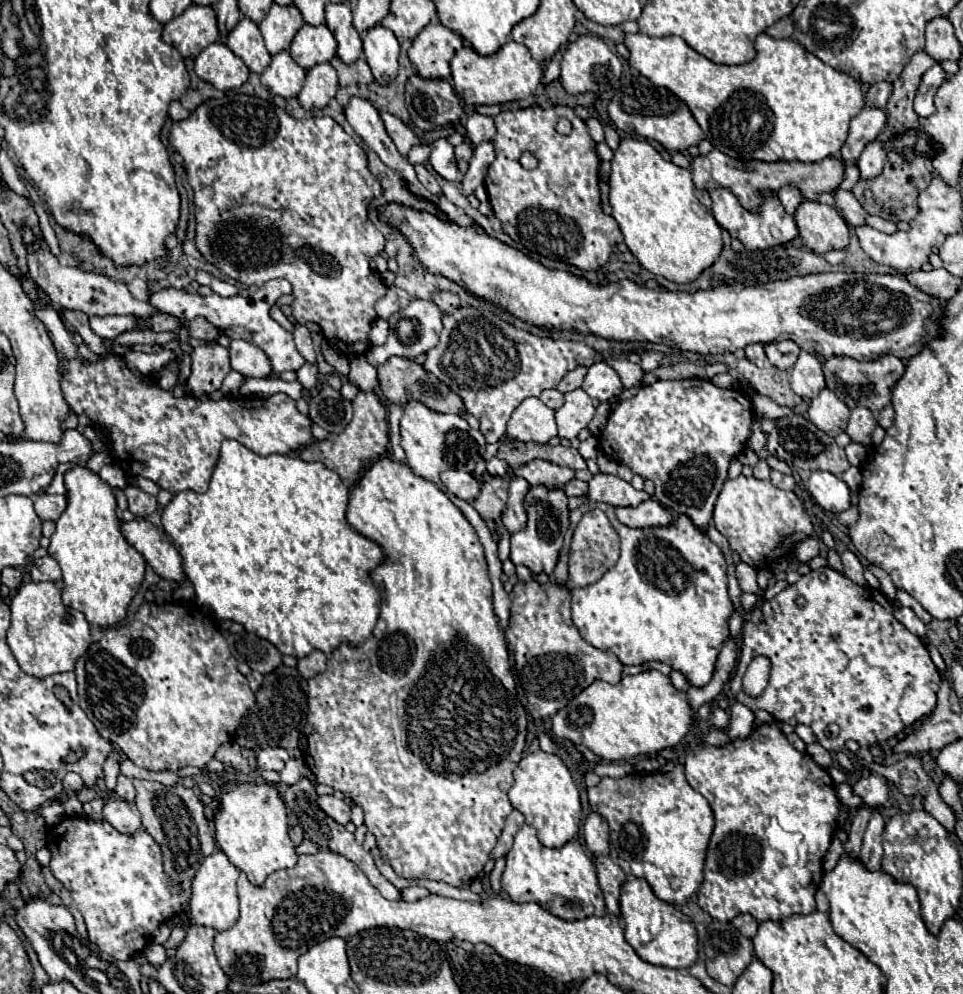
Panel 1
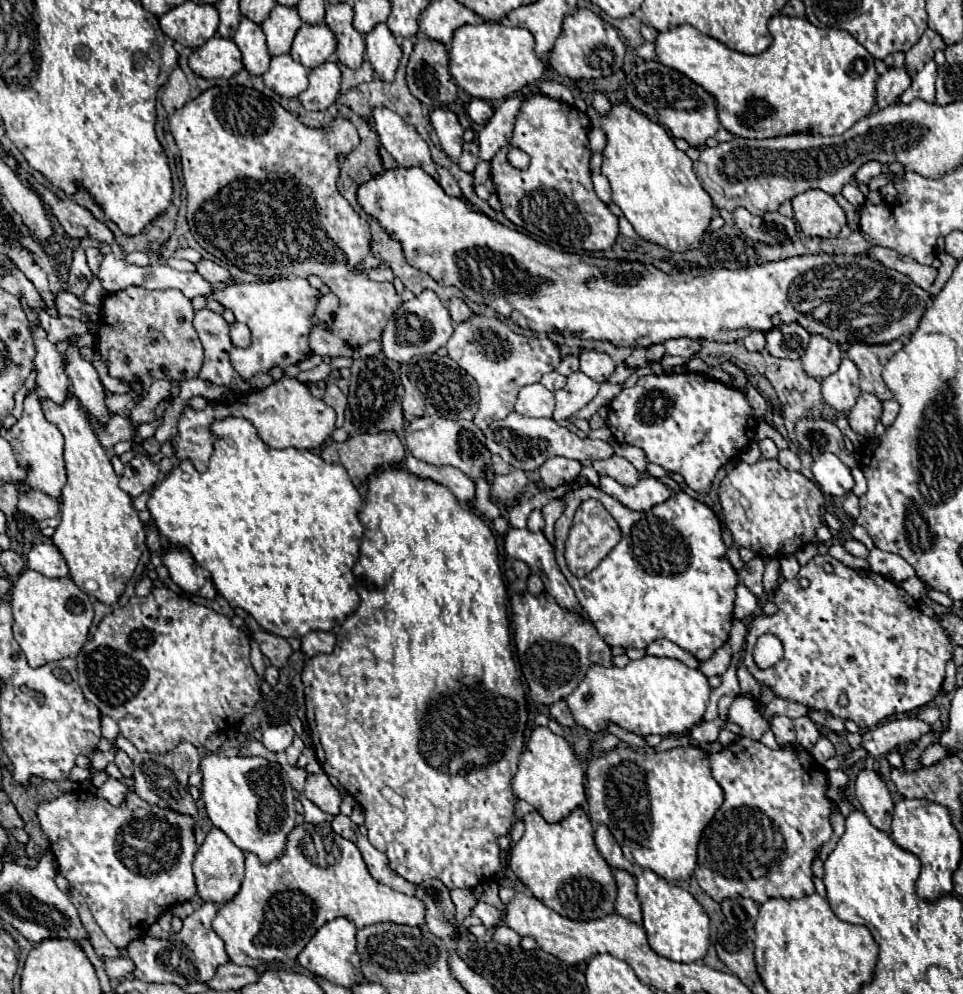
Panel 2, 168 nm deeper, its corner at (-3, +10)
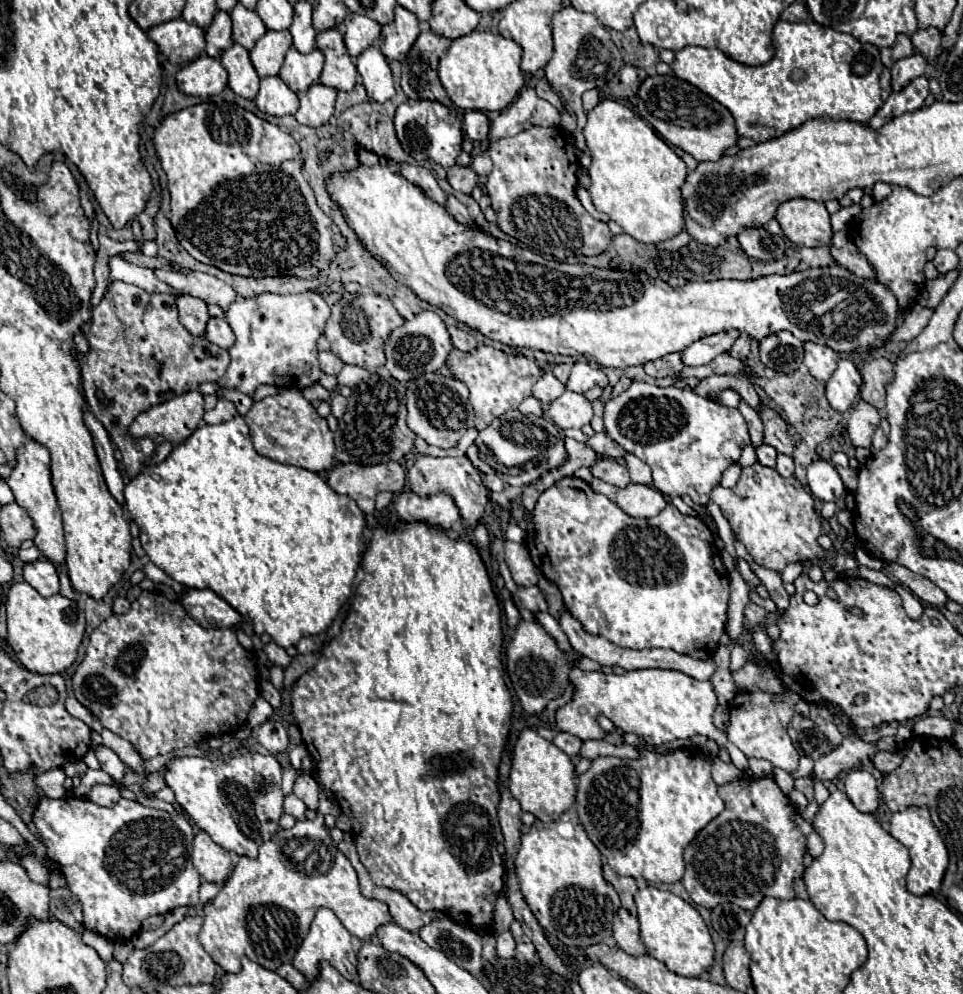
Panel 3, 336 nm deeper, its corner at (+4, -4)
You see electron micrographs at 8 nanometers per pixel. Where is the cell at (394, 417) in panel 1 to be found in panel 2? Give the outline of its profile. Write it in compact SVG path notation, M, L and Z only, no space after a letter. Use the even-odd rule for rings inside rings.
M410 451L406 453L406 469L418 477L426 477L426 479L434 479L442 485L446 485L460 503L468 503L470 499L474 499L474 491L476 491L476 485L474 481L464 475L460 469L456 467L450 467L450 465L442 465L442 467L436 467L436 465L428 465L428 463L422 463L418 461Z

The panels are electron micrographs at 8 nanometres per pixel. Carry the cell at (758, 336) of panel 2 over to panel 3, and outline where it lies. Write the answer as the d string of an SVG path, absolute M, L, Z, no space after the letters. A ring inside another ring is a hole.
M741 335L741 337L733 343L733 347L729 349L729 353L731 353L731 357L735 357L735 359L745 359L745 357L749 355L749 341L747 341L747 337Z

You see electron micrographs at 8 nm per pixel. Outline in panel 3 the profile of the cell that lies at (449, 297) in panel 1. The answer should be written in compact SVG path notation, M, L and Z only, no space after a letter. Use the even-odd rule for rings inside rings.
M455 326L448 327L451 341L454 347L457 347L459 351L473 351L477 347L477 341L471 333L463 331L463 329L457 329Z

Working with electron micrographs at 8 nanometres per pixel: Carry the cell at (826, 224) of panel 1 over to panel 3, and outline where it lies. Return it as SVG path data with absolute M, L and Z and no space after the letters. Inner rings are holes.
M789 199L777 207L775 219L783 235L795 245L821 247L831 243L829 213L823 203L811 199Z

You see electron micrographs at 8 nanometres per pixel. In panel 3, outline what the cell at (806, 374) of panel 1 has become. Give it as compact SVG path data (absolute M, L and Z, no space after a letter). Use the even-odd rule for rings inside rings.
M811 341L805 343L805 365L809 367L815 379L825 383L837 369L837 361L839 361L839 353L833 351L831 347L811 343Z

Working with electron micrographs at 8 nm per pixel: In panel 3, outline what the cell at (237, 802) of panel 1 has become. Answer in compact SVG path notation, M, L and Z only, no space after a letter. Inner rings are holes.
M247 753L233 757L231 761L175 757L165 765L163 777L167 787L175 793L175 803L185 809L199 829L207 831L211 839L227 851L255 859L259 845L269 841L281 829L281 765L271 753Z

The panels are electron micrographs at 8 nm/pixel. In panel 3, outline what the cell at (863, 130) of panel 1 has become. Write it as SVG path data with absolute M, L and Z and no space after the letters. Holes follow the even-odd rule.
M915 51L913 55L895 61L891 71L893 71L893 91L899 91L913 77L919 77L919 75L927 73L927 59L919 51Z

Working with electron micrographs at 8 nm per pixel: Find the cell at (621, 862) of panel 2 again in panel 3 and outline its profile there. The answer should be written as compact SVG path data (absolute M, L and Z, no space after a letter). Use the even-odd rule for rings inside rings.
M607 863L603 865L603 875L605 879L617 889L619 897L621 897L621 903L623 907L631 913L631 915L637 915L635 911L635 903L633 903L633 895L637 893L637 885L635 885L635 879L633 877L623 877L623 875L617 875Z

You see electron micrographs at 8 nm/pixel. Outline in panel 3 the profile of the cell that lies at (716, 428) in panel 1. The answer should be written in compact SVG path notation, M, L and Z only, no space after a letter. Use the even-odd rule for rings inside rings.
M633 381L627 391L617 397L611 397L603 409L603 423L605 433L617 441L627 453L643 459L653 471L653 485L663 495L689 495L693 503L707 505L709 493L713 487L719 485L723 471L737 463L741 457L741 449L751 443L747 423L741 413L733 407L723 407L721 403L701 397L691 389L677 389L677 387L657 387L643 381Z

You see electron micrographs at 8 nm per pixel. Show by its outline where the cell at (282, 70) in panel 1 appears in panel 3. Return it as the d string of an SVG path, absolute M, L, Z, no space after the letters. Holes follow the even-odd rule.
M265 77L261 79L261 89L255 99L255 105L261 113L285 117L285 115L295 115L299 99L279 77Z

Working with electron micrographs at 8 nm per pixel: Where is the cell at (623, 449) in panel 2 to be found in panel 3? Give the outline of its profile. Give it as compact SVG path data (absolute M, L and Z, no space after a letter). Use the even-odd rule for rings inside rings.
M627 455L625 457L629 473L631 473L631 481L633 483L643 483L643 485L651 485L651 469L647 463L643 463L641 459L637 459L635 455Z

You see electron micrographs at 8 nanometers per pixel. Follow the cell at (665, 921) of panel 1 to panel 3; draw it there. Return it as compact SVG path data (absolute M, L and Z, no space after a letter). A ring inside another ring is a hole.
M657 887L641 889L635 895L635 903L641 923L641 941L645 943L651 957L665 963L673 973L685 977L701 977L711 969L715 945L703 917L695 907L691 907L671 891L661 891Z

